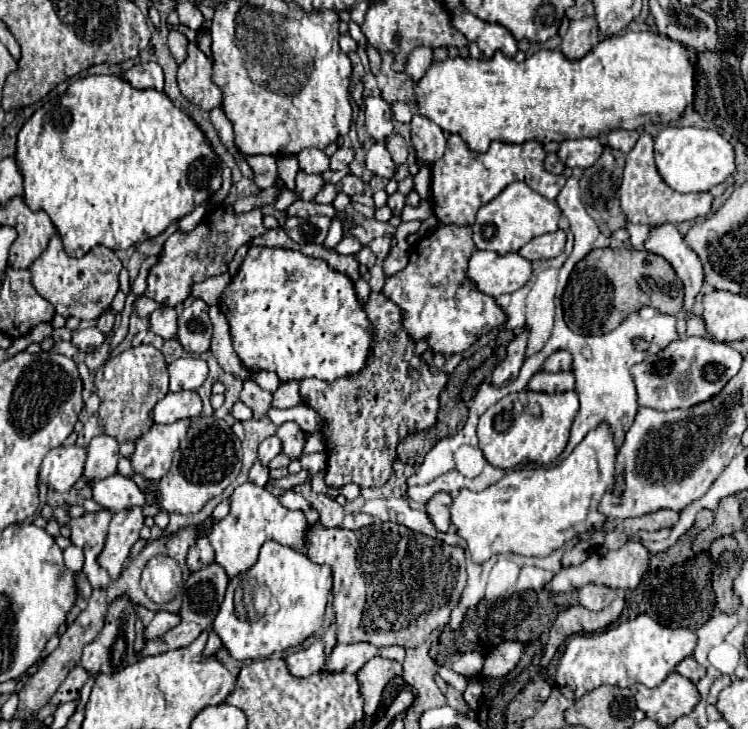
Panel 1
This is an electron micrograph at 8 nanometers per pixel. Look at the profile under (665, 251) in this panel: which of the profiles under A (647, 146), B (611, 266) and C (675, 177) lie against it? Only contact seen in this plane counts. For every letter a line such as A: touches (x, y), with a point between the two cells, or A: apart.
A: touches (662, 223)
B: touches (673, 271)
C: apart

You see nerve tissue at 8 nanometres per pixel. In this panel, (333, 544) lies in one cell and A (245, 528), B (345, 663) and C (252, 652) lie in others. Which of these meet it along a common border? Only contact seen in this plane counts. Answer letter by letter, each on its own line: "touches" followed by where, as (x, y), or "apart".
A: touches (304, 538)
B: touches (372, 644)
C: touches (323, 563)

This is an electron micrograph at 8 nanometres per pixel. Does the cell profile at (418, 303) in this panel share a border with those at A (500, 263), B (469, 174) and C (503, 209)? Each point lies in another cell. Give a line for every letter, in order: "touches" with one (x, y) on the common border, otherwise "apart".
A: touches (471, 282)
B: touches (455, 224)
C: touches (472, 238)

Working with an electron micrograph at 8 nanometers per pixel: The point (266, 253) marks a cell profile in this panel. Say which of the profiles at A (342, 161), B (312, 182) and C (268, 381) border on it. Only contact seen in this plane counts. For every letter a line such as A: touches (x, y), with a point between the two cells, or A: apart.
A: apart
B: apart
C: touches (271, 371)

